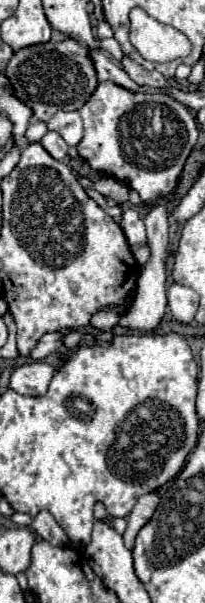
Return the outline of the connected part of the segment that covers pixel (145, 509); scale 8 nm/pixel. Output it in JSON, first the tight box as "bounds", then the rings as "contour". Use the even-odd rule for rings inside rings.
{"bounds":[123,493,159,549],"contour":[[[147,493],[147,497],[139,497],[139,501],[135,503],[133,511],[129,513],[129,525],[127,525],[127,531],[123,533],[123,539],[125,539],[127,549],[133,549],[137,533],[141,531],[143,525],[149,523],[149,519],[151,519],[151,515],[153,515],[157,503],[159,503],[157,493]]]}

